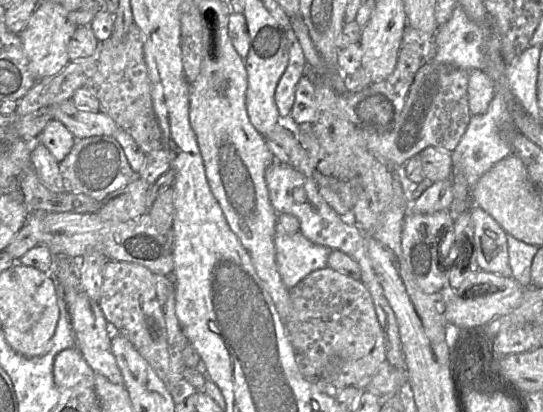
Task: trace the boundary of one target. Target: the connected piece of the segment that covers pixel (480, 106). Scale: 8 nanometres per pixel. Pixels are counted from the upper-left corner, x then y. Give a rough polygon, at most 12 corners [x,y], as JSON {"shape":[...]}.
{"shape":[[482,69],[468,72],[471,115],[486,113],[495,94]]}

